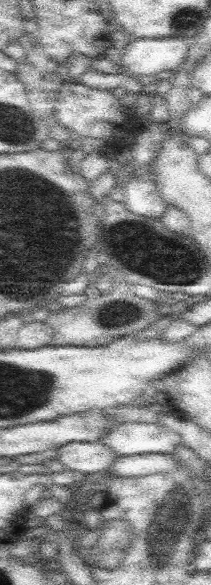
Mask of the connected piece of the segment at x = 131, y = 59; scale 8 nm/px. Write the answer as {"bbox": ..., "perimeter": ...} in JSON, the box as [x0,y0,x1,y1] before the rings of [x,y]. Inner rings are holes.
{"bbox":[117,37,189,76],"perimeter":[[[183,37],[139,39],[127,44],[117,67],[122,66],[129,76],[154,76],[161,71],[178,69],[187,56],[189,41]]]}

